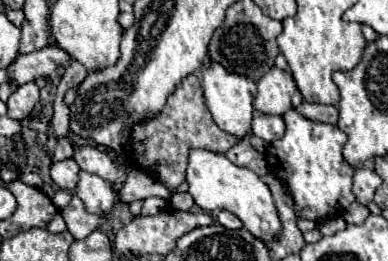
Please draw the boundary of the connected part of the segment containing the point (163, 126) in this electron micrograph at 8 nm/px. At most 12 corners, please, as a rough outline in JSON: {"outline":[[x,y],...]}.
{"outline":[[186,76],[164,110],[136,122],[126,162],[170,190],[190,148],[226,154],[240,138],[204,106]]}

